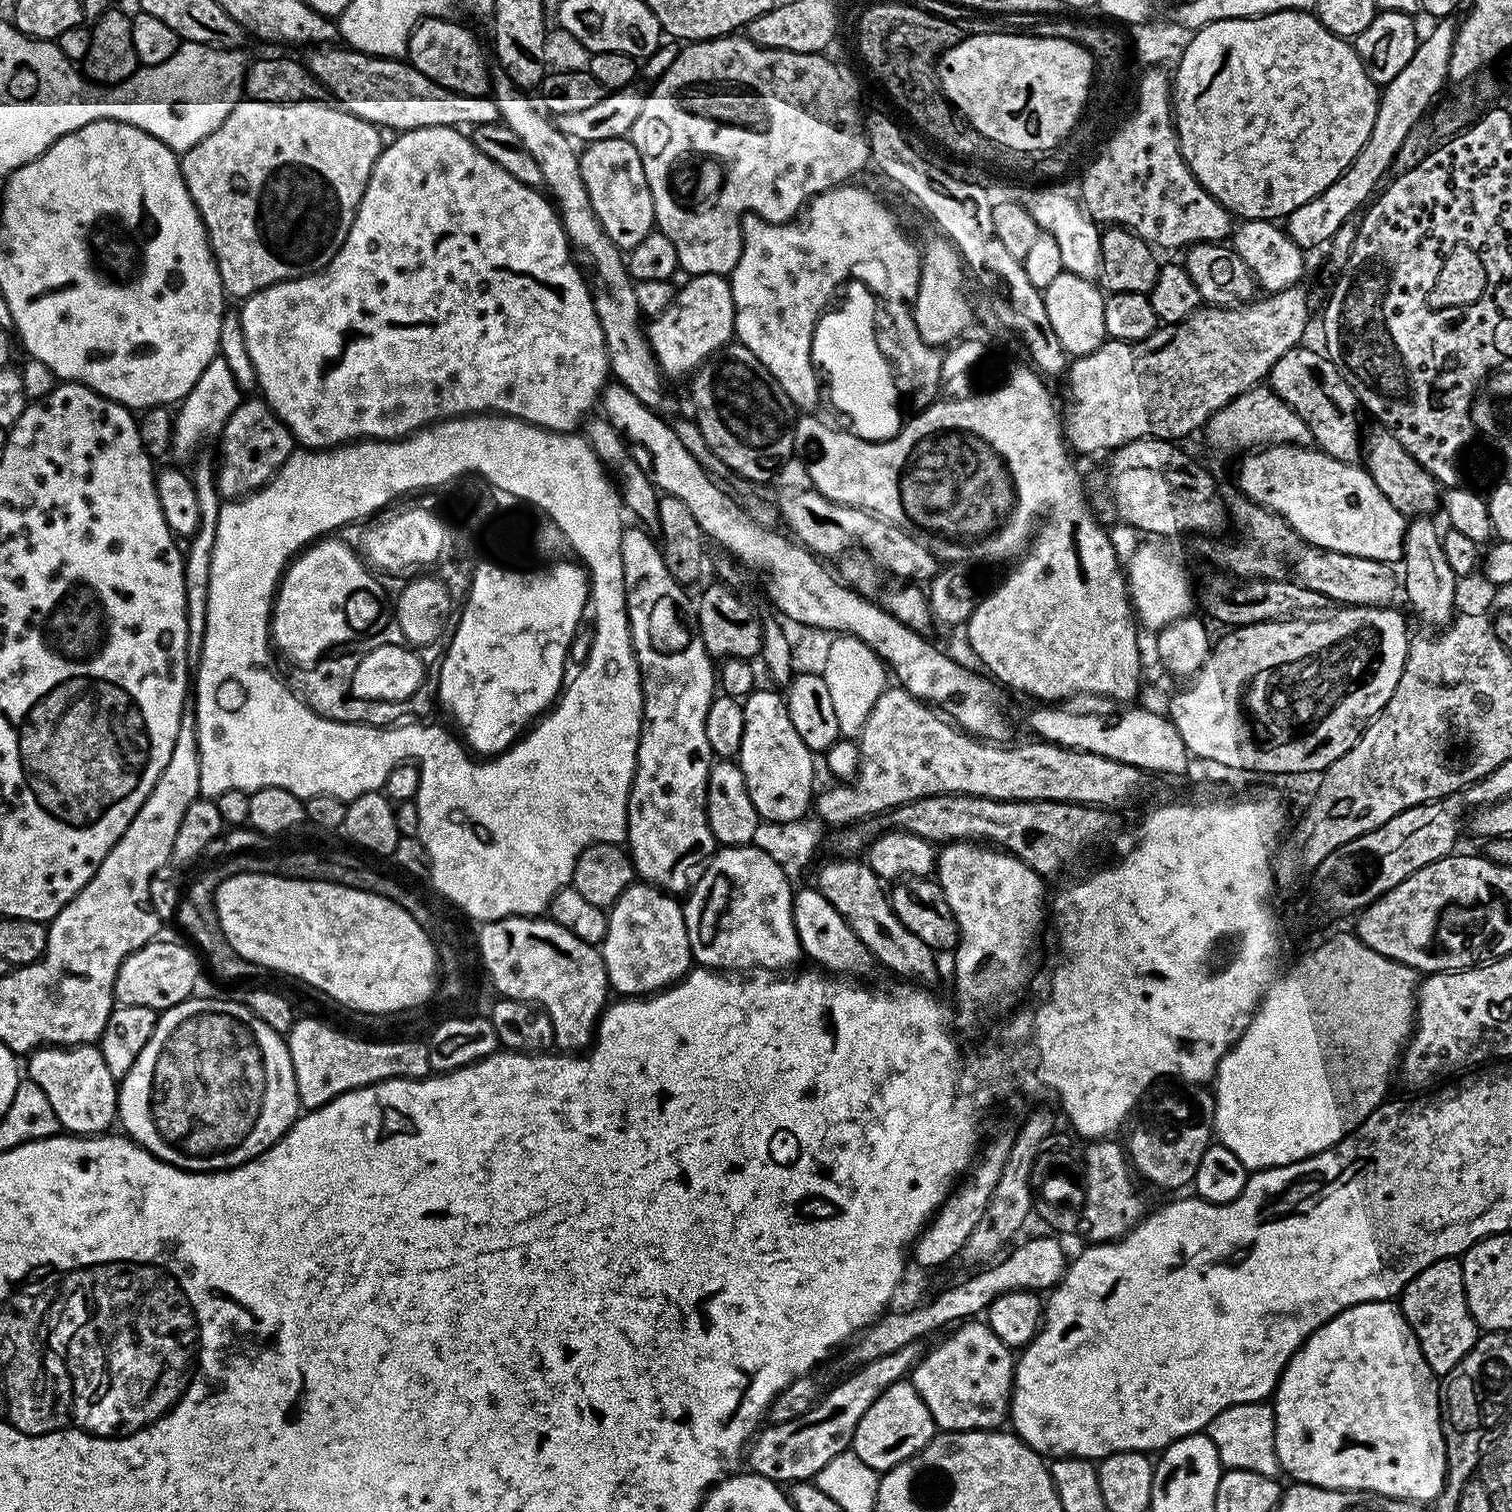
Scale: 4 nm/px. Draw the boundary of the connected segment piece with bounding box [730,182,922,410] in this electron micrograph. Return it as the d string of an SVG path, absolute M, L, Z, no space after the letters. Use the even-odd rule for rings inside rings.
M845 182L811 197L803 215L786 224L769 224L755 214L745 216L742 221L742 254L730 274L736 311L734 336L739 343L746 345L750 354L758 358L758 362L762 362L762 366L766 366L766 370L770 370L770 374L774 374L778 386L786 390L786 398L790 398L790 402L800 410L815 409L812 407L820 400L822 380L816 365L808 360L808 347L814 343L816 323L829 307L828 299L835 294L836 287L838 292L841 285L849 279L847 276L851 274L855 264L860 264L863 260L877 260L888 275L887 293L906 294L910 286L914 295L918 294L921 249L916 249L915 242L896 221L895 214L870 189L855 188L854 185L855 183Z

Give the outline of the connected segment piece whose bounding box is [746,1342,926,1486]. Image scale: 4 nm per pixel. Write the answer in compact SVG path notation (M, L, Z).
M917 1342L886 1354L874 1362L857 1367L853 1376L845 1378L841 1384L829 1387L822 1399L812 1409L790 1422L768 1424L757 1431L746 1448L746 1464L756 1475L774 1480L781 1486L791 1486L797 1482L815 1481L816 1475L826 1466L826 1462L852 1447L854 1430L862 1422L862 1414L892 1384L905 1379L916 1367L926 1351L923 1343Z

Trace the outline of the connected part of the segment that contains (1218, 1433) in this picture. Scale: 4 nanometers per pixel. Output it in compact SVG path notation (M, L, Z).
M1235 1404L1222 1410L1208 1423L1206 1434L1218 1450L1218 1458L1225 1469L1254 1470L1258 1474L1281 1475L1276 1453L1276 1416L1272 1404Z

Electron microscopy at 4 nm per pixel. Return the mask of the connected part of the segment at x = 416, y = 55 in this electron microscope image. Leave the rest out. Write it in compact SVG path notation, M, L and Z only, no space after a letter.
M438 16L420 21L409 34L407 63L414 65L419 72L426 74L426 78L438 82L438 86L442 86L446 90L454 90L458 94L467 96L489 95L492 86L492 72L490 67L488 68L487 58L484 57L484 48L462 25L455 24L452 20L454 19Z

